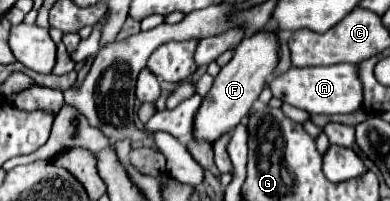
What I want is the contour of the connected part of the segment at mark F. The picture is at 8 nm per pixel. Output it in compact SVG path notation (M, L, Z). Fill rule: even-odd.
M254 33L252 37L244 39L244 43L236 47L230 63L222 67L220 73L214 77L212 89L198 107L192 125L194 139L216 143L222 135L230 133L242 121L242 117L250 113L262 87L266 85L266 77L274 71L276 63L278 63L278 39L274 33Z

